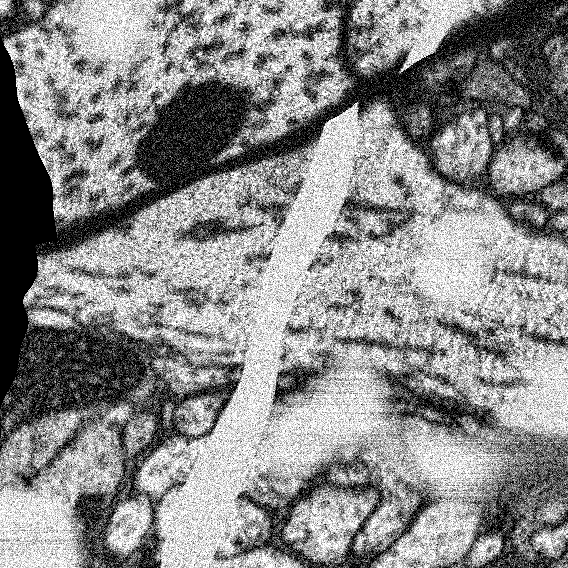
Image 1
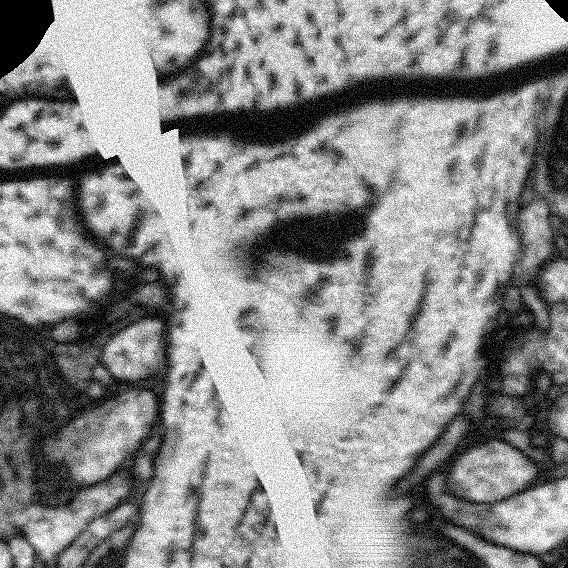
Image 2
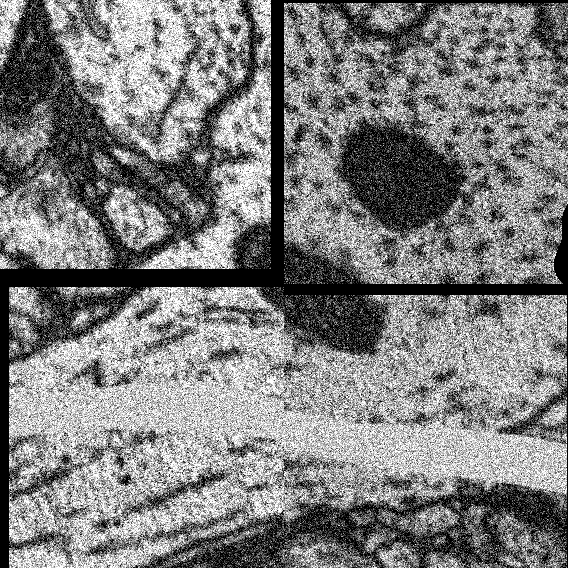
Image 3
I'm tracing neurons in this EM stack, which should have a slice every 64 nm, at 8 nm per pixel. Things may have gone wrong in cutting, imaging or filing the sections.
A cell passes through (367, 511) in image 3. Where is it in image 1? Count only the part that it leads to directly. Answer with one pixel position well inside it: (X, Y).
(283, 382)

